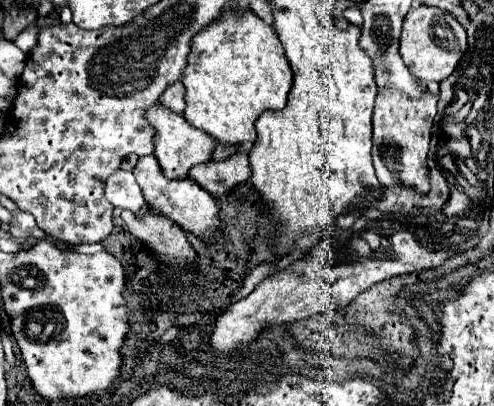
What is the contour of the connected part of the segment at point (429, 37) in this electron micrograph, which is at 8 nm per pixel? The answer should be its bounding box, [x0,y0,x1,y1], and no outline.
[400,6,466,84]

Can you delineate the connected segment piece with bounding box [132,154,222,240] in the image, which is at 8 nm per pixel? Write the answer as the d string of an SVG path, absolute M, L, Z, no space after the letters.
M154 154L138 158L132 174L136 176L136 182L142 188L144 198L146 198L150 208L162 212L164 216L174 220L178 226L182 226L184 230L188 230L196 238L204 240L204 238L212 238L214 234L218 234L218 230L222 226L220 216L218 216L218 206L216 206L214 198L208 192L204 192L204 188L200 188L200 184L196 184L190 178L172 180L172 178L164 176L164 172L162 172Z

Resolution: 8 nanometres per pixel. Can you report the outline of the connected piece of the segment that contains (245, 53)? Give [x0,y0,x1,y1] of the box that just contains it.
[182,10,292,144]

